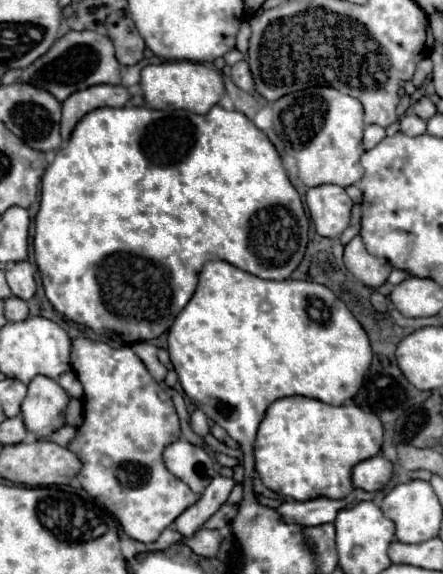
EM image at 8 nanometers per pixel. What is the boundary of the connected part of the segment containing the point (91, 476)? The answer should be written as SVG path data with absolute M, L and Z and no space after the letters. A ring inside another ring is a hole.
M90 339L72 341L72 371L84 385L84 423L78 427L76 437L70 441L70 451L82 461L78 481L90 497L110 509L122 529L136 541L152 543L158 535L190 505L198 501L198 495L174 477L162 461L166 445L180 437L180 421L170 395L152 379L142 359L130 347L110 347L106 343L94 343Z

